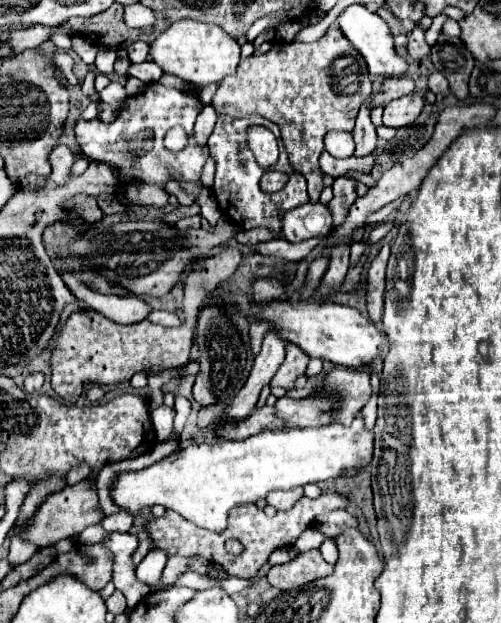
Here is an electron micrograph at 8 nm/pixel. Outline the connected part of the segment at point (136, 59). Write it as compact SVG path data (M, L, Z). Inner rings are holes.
M136 41L136 43L132 43L132 45L128 47L128 57L130 57L132 63L142 63L142 61L148 59L148 51L150 51L148 43Z

